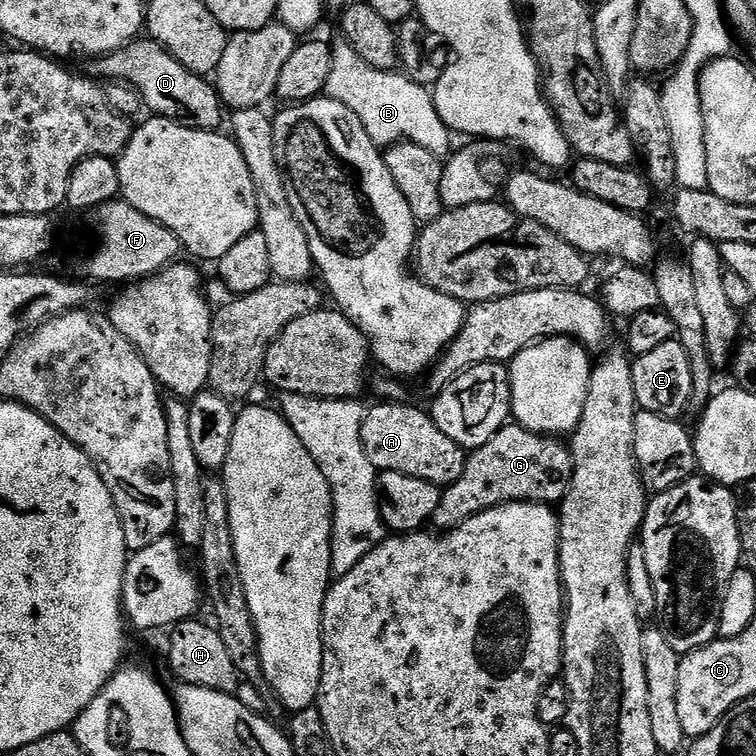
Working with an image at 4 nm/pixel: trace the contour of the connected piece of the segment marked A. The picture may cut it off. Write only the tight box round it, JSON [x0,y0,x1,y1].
[362,402,466,486]

